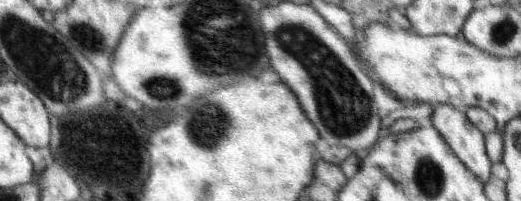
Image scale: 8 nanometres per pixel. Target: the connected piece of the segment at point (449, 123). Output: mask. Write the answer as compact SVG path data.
M446 103L433 106L433 127L453 150L460 162L483 184L493 177L484 135L467 119L465 113Z

